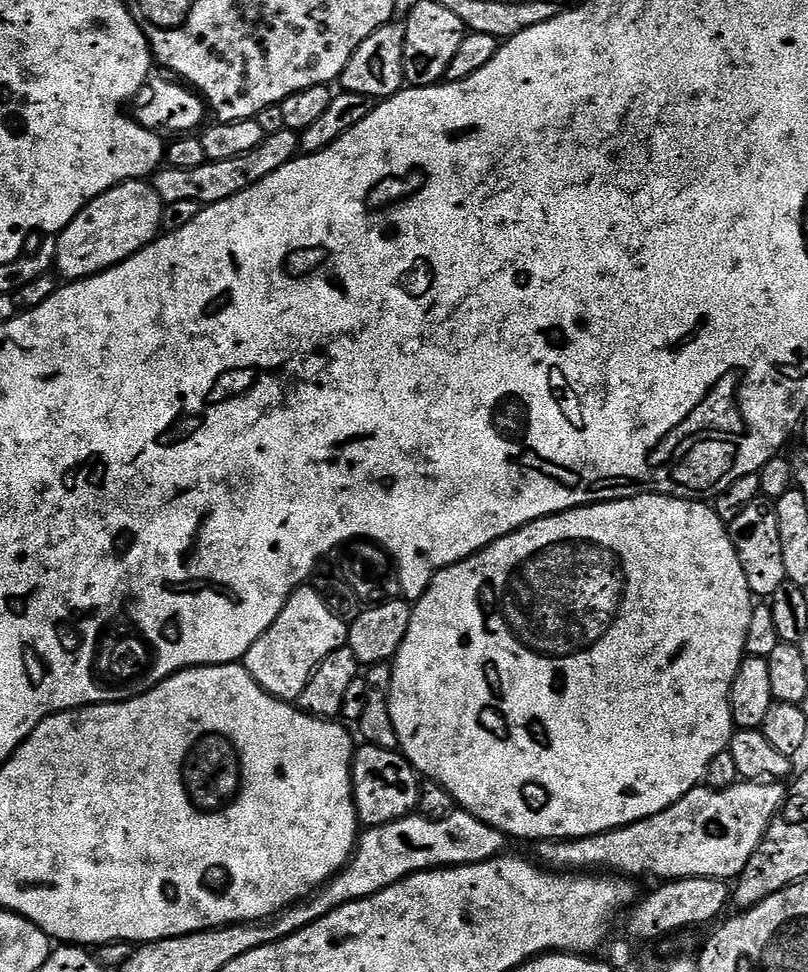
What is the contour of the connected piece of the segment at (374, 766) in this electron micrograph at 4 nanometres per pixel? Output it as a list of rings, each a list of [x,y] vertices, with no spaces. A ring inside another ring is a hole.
[[[361,743],[355,749],[352,758],[352,801],[356,804],[356,816],[360,819],[361,825],[377,828],[383,824],[401,820],[403,816],[413,815],[418,809],[421,783],[421,777],[413,768],[412,763],[404,757],[403,752],[396,748]]]

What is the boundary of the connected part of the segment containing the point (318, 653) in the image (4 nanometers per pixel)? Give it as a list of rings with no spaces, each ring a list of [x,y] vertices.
[[[301,586],[290,594],[282,614],[274,618],[270,630],[266,630],[266,634],[262,634],[262,638],[250,646],[242,663],[254,682],[261,684],[271,696],[296,702],[302,690],[306,690],[306,682],[310,682],[322,658],[326,658],[326,654],[334,654],[334,650],[345,647],[347,643],[348,624],[338,618],[330,606],[326,606],[319,587]]]

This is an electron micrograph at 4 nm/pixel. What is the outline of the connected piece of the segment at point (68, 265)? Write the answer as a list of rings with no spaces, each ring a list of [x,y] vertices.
[[[128,180],[99,195],[57,235],[57,273],[68,282],[84,280],[140,252],[160,234],[163,205],[155,185],[146,180]]]

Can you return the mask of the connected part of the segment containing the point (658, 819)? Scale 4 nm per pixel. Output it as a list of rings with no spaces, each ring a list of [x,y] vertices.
[[[737,782],[728,788],[697,786],[674,806],[645,820],[615,828],[597,836],[583,836],[580,840],[550,840],[539,845],[539,859],[552,870],[607,870],[625,878],[657,876],[657,881],[685,880],[686,878],[714,878],[732,882],[750,862],[754,850],[762,842],[786,795],[780,782]]]

